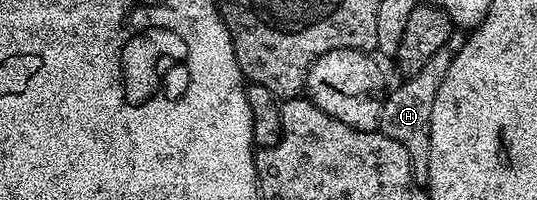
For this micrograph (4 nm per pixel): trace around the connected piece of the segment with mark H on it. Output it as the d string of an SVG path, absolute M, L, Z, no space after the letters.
M446 48L435 52L419 72L408 75L402 86L388 91L382 104L380 133L391 140L403 144L407 148L407 156L413 165L413 179L425 184L429 181L429 153L431 152L431 108L435 108L435 96L439 92L439 84L443 84L443 76L447 76L447 68L451 68L454 51Z

